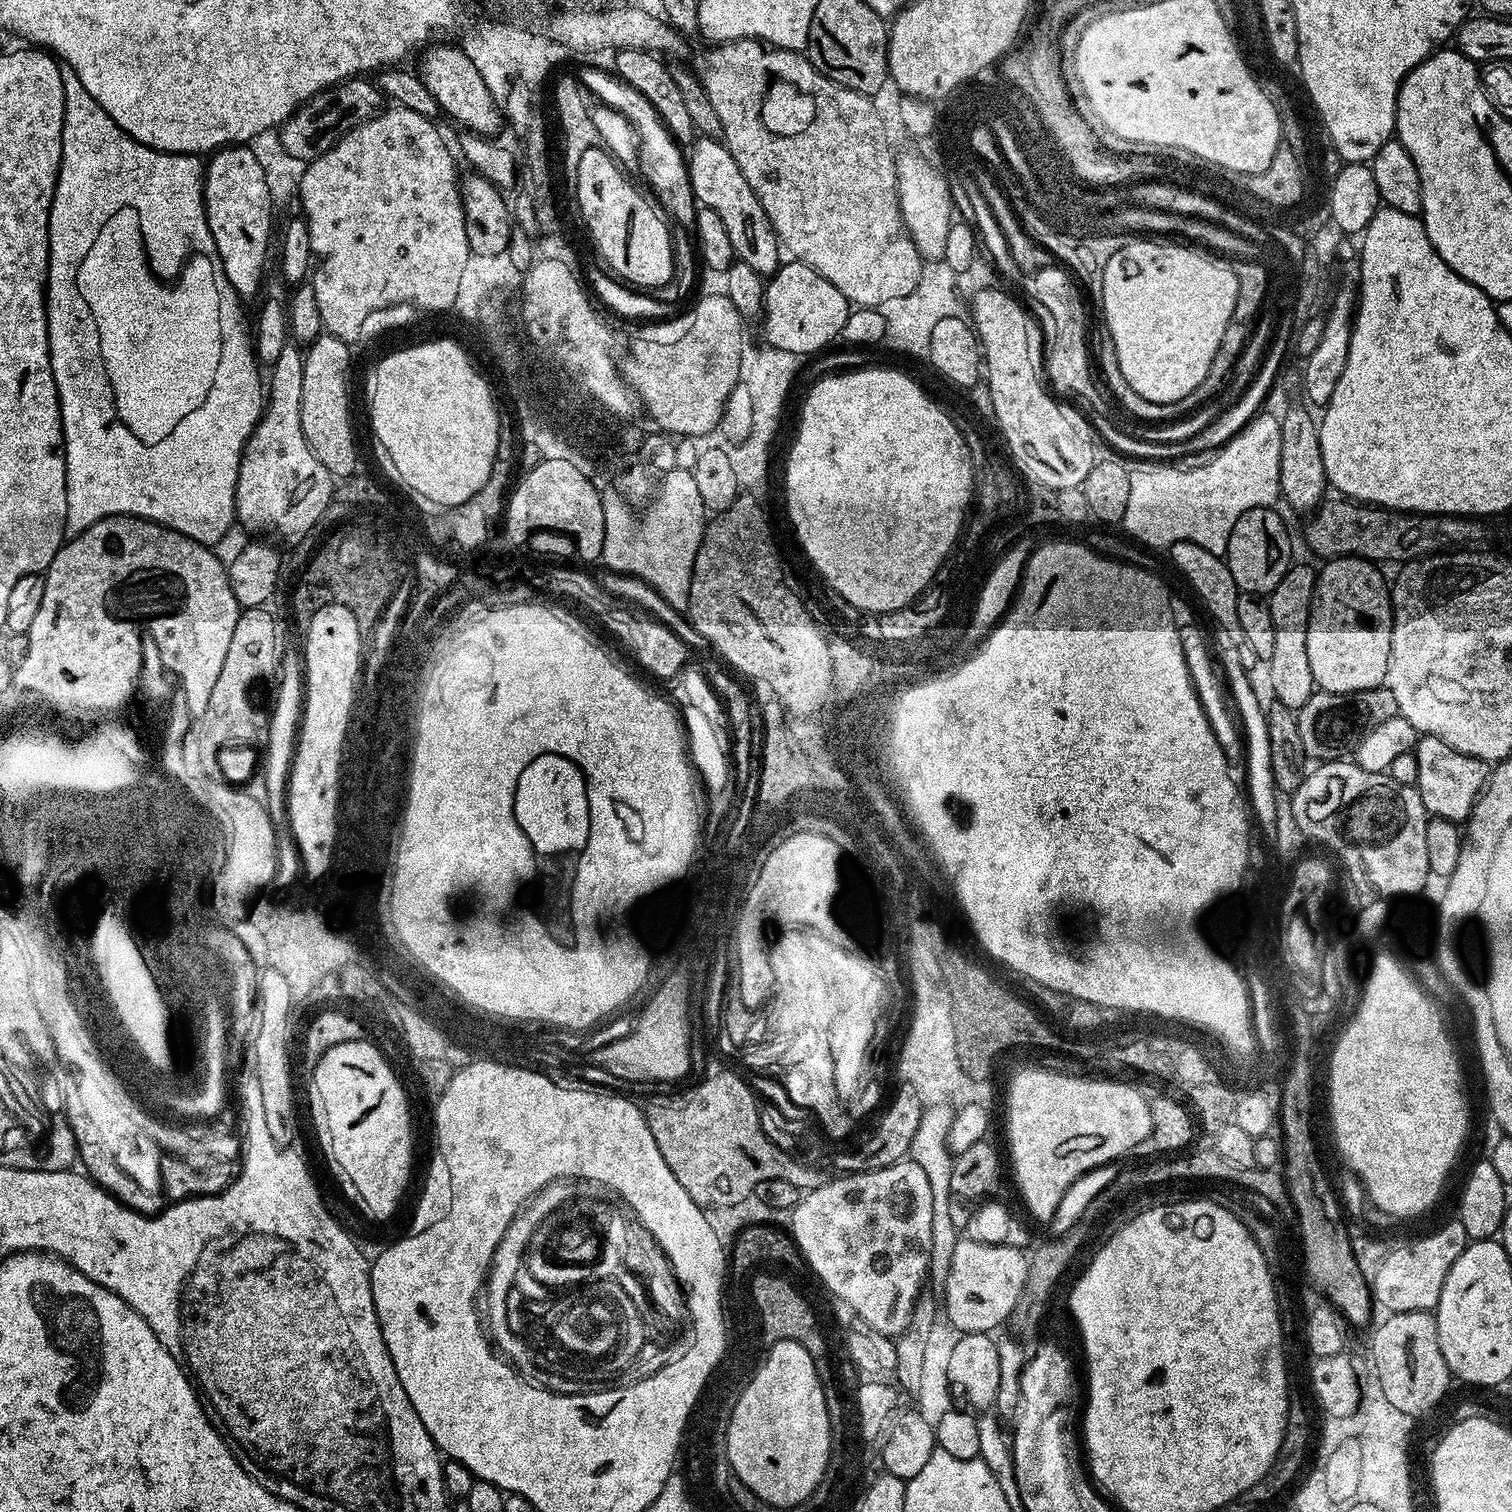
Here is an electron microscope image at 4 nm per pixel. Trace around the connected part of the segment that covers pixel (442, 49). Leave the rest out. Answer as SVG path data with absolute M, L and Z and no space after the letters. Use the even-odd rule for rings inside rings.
M429 43L419 53L418 75L426 90L430 90L437 109L445 112L450 119L465 124L463 127L469 132L478 132L486 137L496 134L492 132L500 128L500 112L496 109L498 100L487 89L478 70L460 46L436 43Z

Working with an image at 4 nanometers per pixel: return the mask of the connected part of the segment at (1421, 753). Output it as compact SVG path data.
M1426 735L1417 739L1414 751L1418 758L1418 778L1414 786L1420 791L1429 817L1449 820L1455 825L1467 821L1490 779L1489 761L1462 754L1442 742L1442 738Z

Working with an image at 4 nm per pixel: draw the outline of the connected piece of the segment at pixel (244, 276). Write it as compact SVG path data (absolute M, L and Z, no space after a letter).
M225 146L213 153L204 170L204 217L208 220L214 246L221 256L222 266L230 286L238 296L247 298L260 288L260 279L264 276L264 263L268 260L268 247L273 247L272 208L274 201L266 186L266 177L258 159L254 158L248 146Z

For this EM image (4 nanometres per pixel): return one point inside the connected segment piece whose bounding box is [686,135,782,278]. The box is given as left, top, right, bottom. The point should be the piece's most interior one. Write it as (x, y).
(717, 183)

